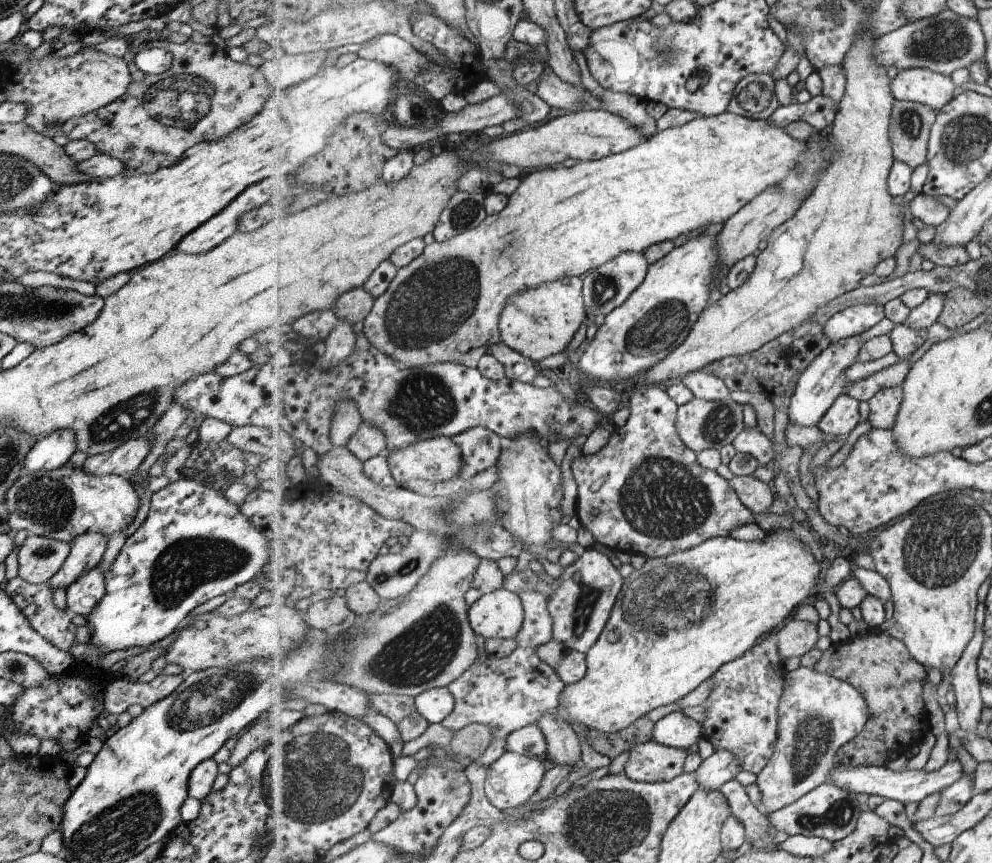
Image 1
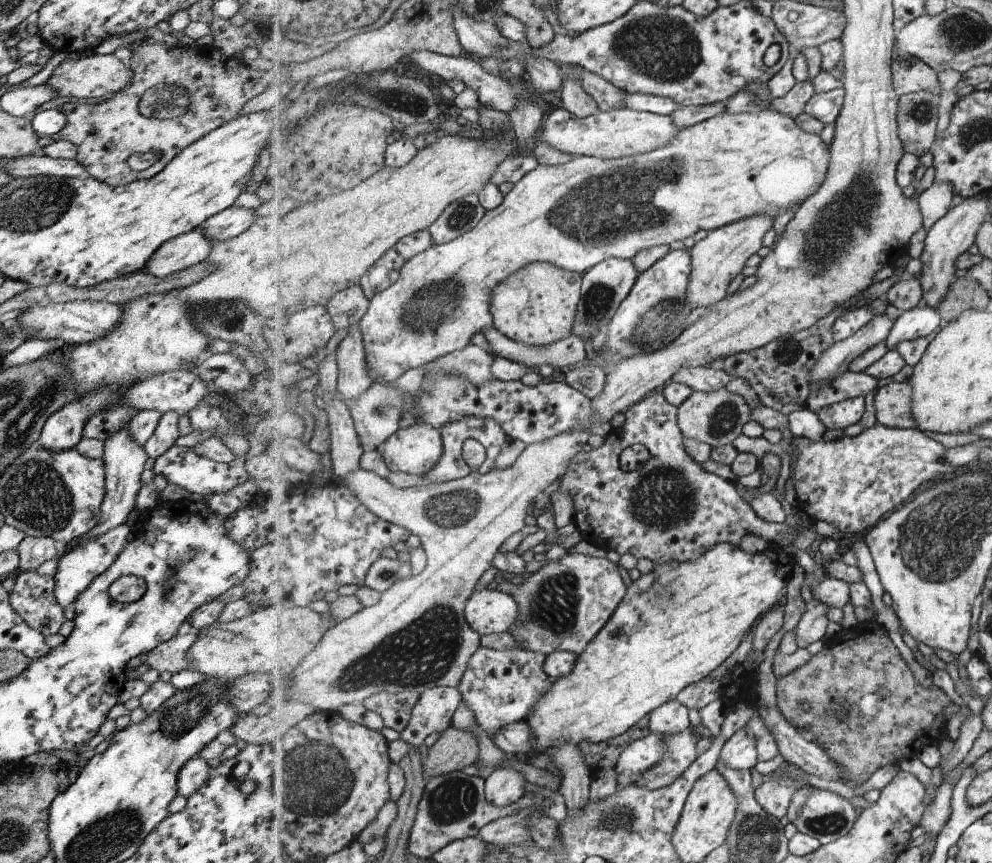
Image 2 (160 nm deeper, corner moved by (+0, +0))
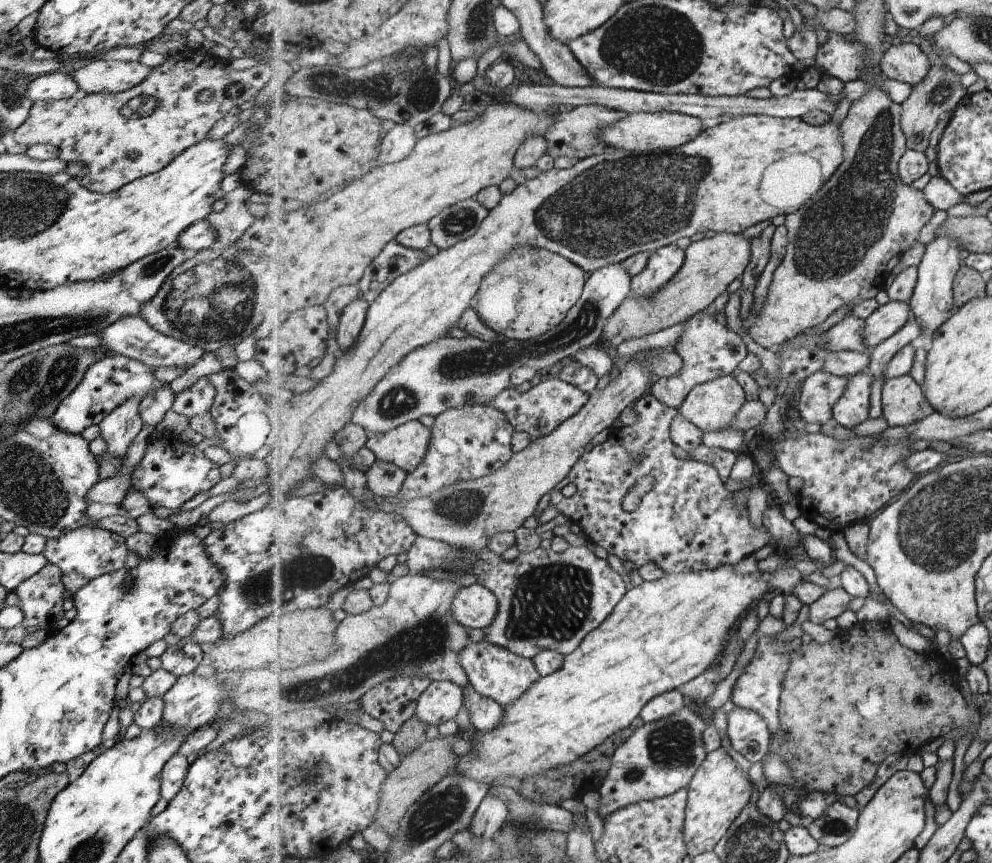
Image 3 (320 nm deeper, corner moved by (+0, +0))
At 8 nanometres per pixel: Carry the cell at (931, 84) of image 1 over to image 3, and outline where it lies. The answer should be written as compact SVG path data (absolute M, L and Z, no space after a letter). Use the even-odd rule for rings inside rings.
M914 40L892 42L881 58L881 70L886 77L913 87L921 84L932 68L929 58Z

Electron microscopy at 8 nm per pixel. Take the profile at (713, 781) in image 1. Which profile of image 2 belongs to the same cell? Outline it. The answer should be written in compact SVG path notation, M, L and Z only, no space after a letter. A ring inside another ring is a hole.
M739 730L731 740L724 745L719 762L727 764L733 770L749 770L758 762L757 742L753 734L747 730Z

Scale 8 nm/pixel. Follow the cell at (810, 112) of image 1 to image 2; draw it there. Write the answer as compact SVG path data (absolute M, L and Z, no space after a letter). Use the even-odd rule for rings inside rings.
M844 86L835 88L830 92L817 93L809 100L803 113L807 112L807 114L819 118L825 125L829 122L836 123L845 103L845 96Z

